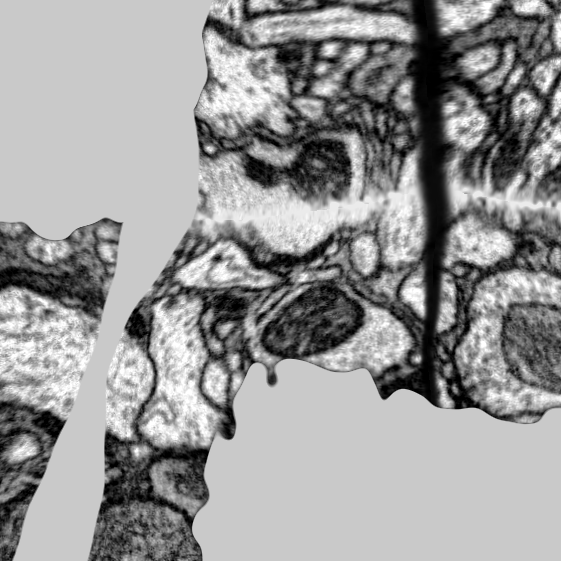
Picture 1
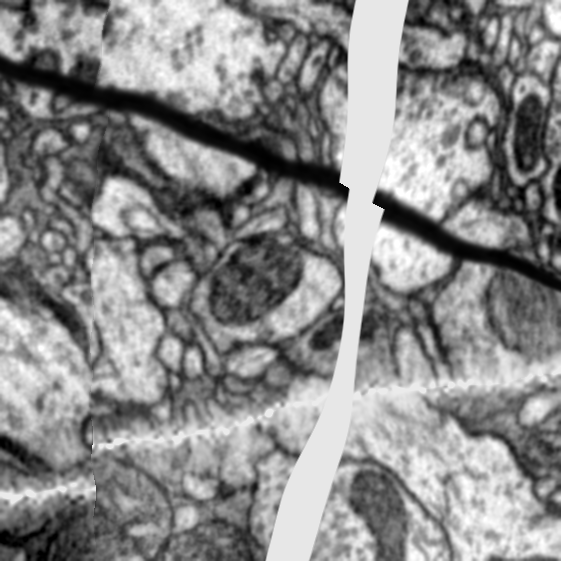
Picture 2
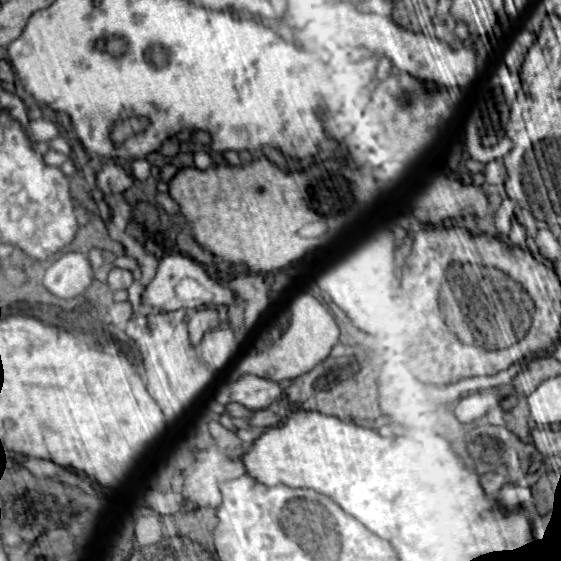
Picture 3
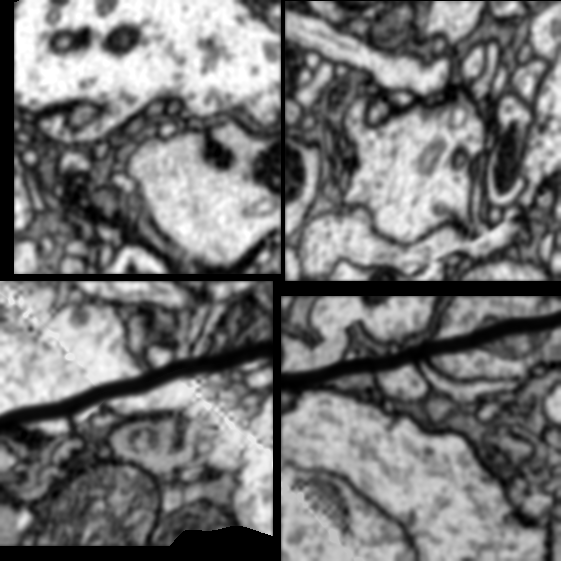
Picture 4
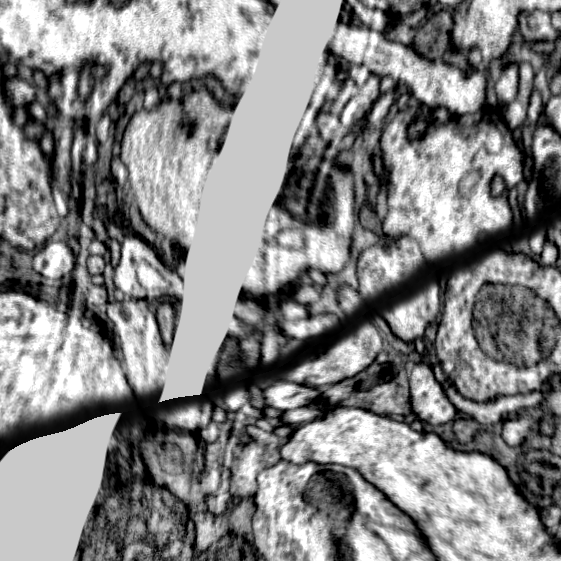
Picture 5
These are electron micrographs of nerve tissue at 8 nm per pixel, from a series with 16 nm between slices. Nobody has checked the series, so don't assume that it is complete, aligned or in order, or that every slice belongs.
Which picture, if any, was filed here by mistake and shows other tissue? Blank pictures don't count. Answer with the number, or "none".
none

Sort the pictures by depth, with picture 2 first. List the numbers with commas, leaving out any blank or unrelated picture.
2, 3, 5, 4, 1

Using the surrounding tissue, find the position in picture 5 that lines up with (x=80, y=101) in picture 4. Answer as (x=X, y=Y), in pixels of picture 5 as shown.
(x=86, y=60)

